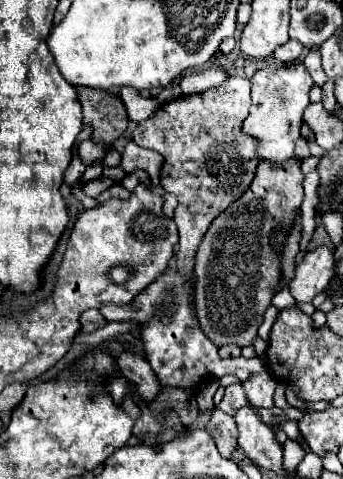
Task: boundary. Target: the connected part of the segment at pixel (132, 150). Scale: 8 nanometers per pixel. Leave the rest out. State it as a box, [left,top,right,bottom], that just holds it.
[121,141,163,187]

